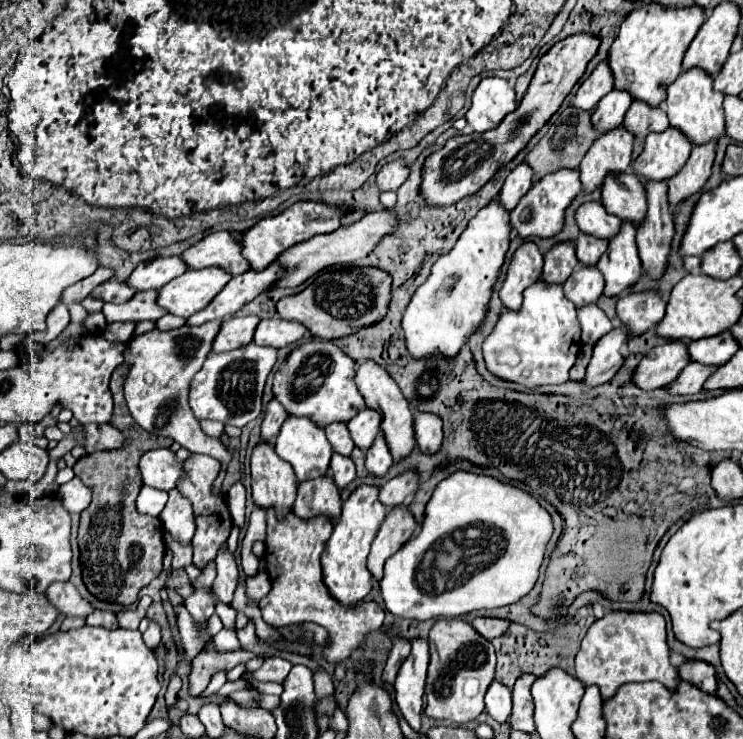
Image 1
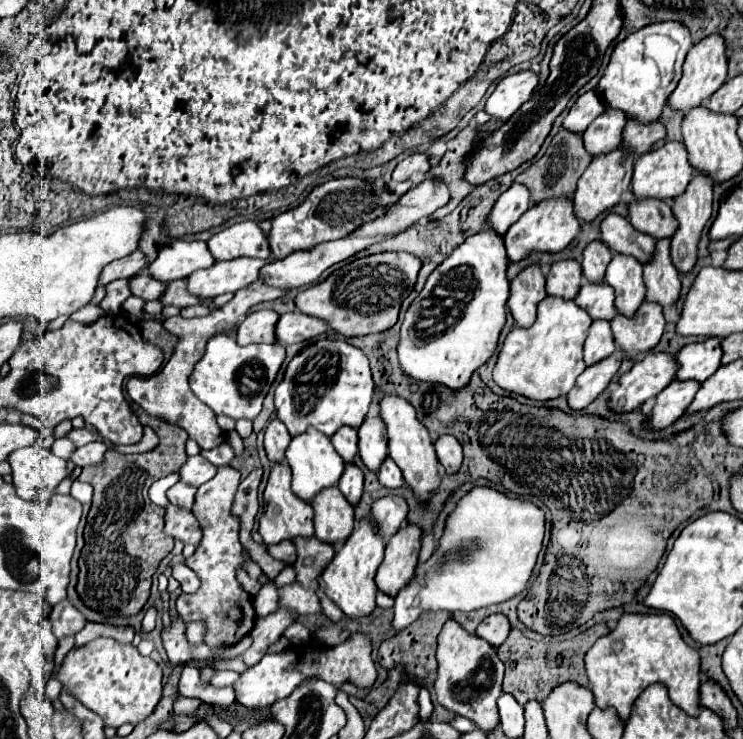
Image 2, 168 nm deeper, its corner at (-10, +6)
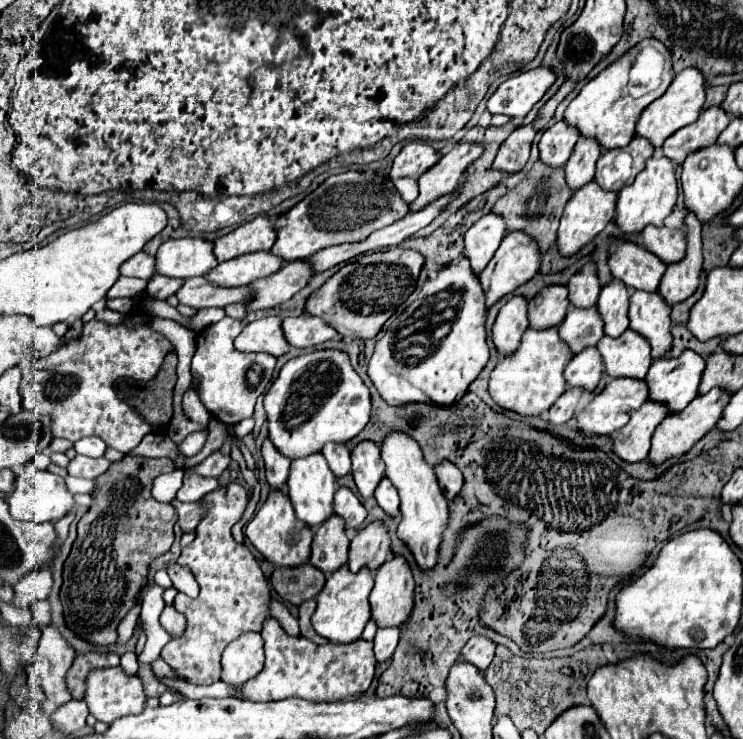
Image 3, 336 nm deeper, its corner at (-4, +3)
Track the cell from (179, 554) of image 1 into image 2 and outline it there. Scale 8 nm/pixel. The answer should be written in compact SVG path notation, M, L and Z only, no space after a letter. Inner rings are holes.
M169 504L165 514L165 534L169 534L175 540L181 540L183 544L193 544L199 546L201 540L201 526L193 512L183 510L179 506Z

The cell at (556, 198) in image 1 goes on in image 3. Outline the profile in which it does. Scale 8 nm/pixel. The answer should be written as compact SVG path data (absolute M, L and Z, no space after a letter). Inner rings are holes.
M511 233L507 235L497 253L493 255L493 259L487 263L487 267L483 269L483 273L479 275L479 281L481 281L481 289L485 293L485 307L493 307L501 297L513 293L519 285L527 283L529 279L533 279L533 275L537 273L539 269L539 263L541 263L541 251L537 249L537 243L531 241L531 237L525 237L525 233Z

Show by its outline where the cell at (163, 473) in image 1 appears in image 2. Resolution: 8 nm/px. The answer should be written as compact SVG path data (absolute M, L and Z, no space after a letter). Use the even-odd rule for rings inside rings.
M187 456L185 464L179 468L179 482L183 484L191 484L191 486L201 486L203 482L211 480L215 476L217 466L213 466L211 462L207 462L203 456Z

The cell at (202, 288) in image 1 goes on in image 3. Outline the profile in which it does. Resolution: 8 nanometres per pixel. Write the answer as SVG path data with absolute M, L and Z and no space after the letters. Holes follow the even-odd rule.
M255 251L249 255L241 255L237 259L219 263L215 269L211 269L205 279L215 285L225 287L241 287L249 285L255 279L267 277L277 273L283 267L283 259L271 251Z

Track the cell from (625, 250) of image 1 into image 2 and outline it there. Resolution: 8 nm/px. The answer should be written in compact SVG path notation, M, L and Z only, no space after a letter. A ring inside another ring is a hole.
M615 254L607 266L605 282L615 288L615 306L625 316L635 314L635 310L645 300L643 264L627 254Z

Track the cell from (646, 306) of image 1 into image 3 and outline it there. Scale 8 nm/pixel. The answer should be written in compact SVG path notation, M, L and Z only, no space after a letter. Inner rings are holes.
M627 329L617 339L603 337L597 343L597 349L603 357L603 373L609 377L645 379L645 373L651 365L649 343L643 337L637 337L637 333L631 329Z

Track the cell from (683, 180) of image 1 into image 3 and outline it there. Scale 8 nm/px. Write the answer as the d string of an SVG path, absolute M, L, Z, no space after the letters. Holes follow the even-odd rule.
M687 213L685 217L687 227L687 255L683 261L667 265L665 277L659 285L659 295L667 305L677 305L691 297L699 285L701 275L701 223L693 213Z

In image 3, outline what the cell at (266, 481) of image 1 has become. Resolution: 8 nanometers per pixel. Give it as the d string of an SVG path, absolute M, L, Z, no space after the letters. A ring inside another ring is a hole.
M271 491L269 499L259 507L255 517L245 527L247 541L263 555L265 561L273 563L273 567L299 567L305 561L309 561L311 555L311 541L313 531L305 529L295 519L293 507L289 505L289 499L281 491Z

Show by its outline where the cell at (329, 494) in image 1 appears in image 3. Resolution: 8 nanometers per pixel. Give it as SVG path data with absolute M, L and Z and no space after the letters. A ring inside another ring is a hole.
M333 515L329 521L325 521L325 525L319 525L315 529L311 547L313 551L309 563L325 575L331 575L339 567L343 567L347 563L349 549L349 539L345 535L343 521Z

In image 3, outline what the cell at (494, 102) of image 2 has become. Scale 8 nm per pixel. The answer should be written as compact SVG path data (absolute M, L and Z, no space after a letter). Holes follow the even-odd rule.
M539 65L527 73L511 77L499 85L499 89L487 101L491 115L501 113L509 117L525 117L533 105L547 93L555 83L557 73L551 67Z

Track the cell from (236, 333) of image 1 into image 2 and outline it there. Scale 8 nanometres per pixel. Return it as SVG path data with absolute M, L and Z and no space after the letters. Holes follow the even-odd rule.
M257 310L251 312L239 326L235 340L239 346L247 346L253 342L275 342L275 322L279 314L273 310Z

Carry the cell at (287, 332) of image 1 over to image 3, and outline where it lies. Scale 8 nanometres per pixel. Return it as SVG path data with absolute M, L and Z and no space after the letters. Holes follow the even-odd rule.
M309 313L283 319L283 331L285 331L289 345L297 349L321 345L337 335L337 331L331 325L327 325L323 319L313 317Z

